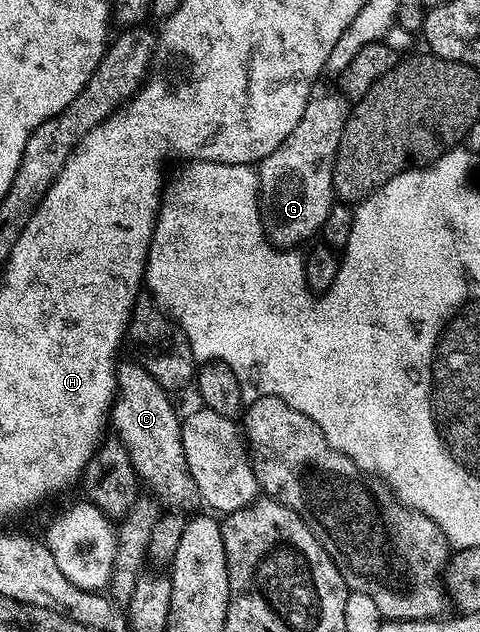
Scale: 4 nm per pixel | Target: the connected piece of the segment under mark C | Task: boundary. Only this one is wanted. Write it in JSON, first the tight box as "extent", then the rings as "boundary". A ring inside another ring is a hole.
{"extent":[114,366,196,506],"boundary":[[[142,366],[123,369],[122,387],[118,392],[118,399],[114,404],[114,428],[120,431],[122,444],[128,449],[128,456],[139,479],[149,484],[166,503],[172,506],[175,500],[184,500],[188,492],[195,493],[196,483],[192,480],[192,471],[188,469],[186,454],[184,453],[184,440],[180,436],[181,417],[176,417],[172,404],[168,401],[169,393],[164,389],[150,373]]]}

